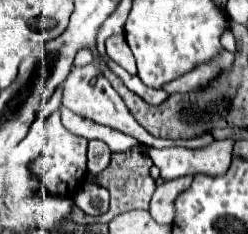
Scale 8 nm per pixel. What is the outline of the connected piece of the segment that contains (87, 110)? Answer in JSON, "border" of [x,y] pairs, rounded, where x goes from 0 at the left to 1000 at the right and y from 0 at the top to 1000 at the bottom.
{"border":[[[254,350],[254,436],[246,436],[262,462],[278,462],[286,479],[319,487],[319,496],[343,496],[343,504],[367,504],[375,521],[391,530],[415,530],[415,538],[440,538],[440,547],[464,547],[496,573],[520,573],[536,590],[552,590],[560,611],[597,628],[621,632],[673,632],[694,624],[734,624],[746,632],[819,632],[835,615],[859,607],[859,590],[843,573],[819,573],[819,581],[794,581],[794,590],[770,590],[770,598],[657,598],[657,590],[625,590],[609,581],[577,538],[552,530],[552,513],[512,479],[512,453],[504,436],[488,427],[488,410],[456,385],[456,368],[440,350]]]}

